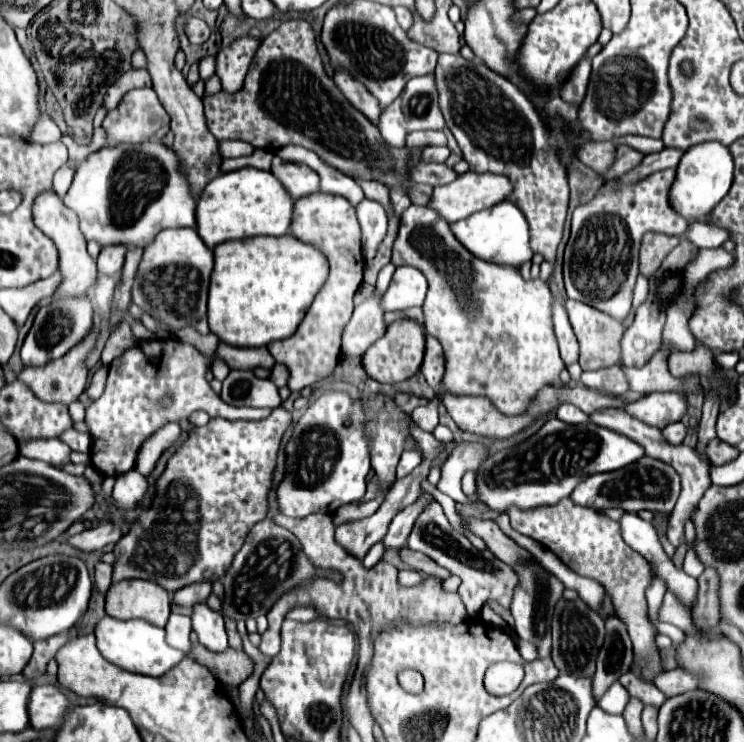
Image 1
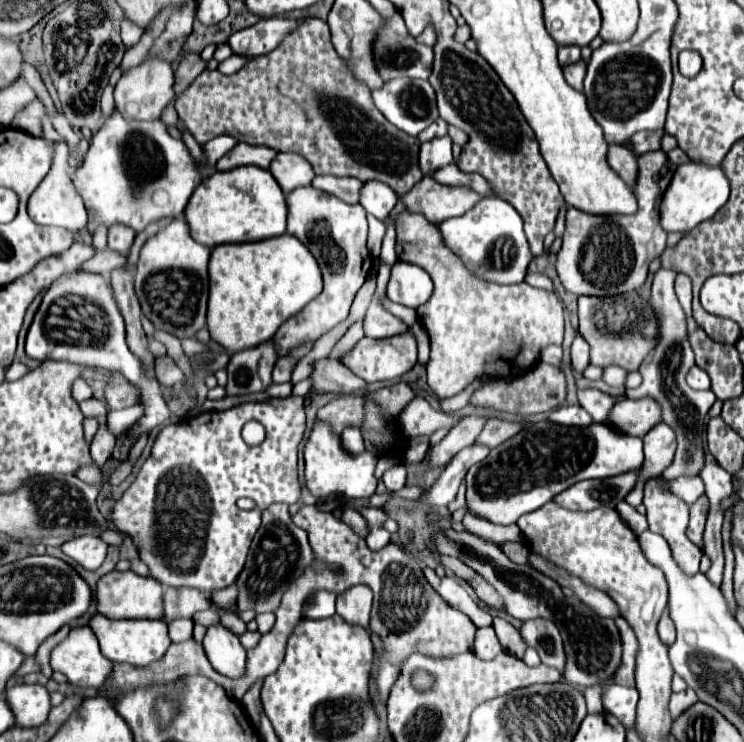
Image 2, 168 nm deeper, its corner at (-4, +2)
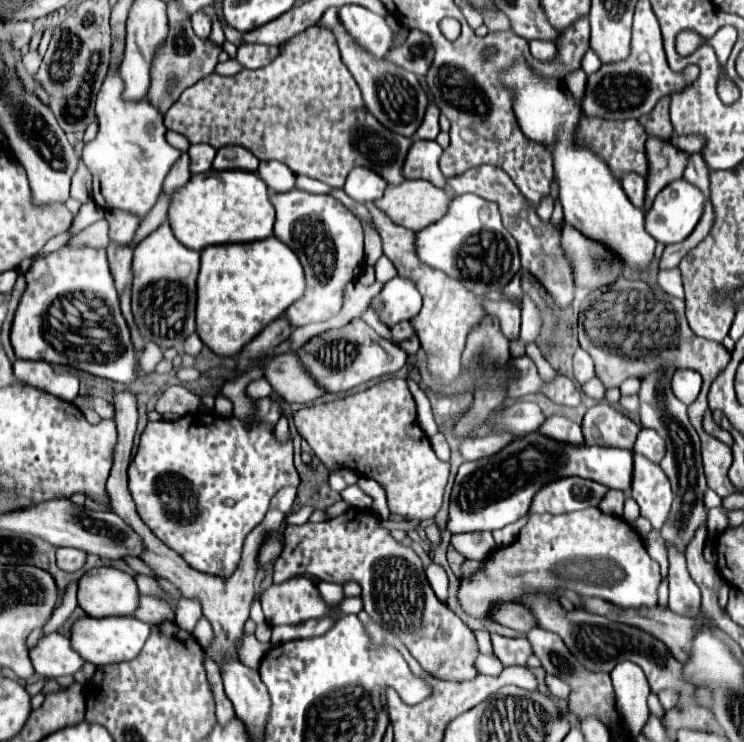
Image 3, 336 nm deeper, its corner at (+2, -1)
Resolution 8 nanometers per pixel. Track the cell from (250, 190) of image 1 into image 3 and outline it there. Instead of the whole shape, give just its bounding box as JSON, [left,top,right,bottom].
[168,169,274,251]

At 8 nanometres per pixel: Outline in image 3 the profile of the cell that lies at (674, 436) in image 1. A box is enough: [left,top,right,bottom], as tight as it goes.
[634,429,666,463]

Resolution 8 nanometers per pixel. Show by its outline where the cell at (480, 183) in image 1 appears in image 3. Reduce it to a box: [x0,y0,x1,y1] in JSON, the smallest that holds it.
[376,181,452,231]

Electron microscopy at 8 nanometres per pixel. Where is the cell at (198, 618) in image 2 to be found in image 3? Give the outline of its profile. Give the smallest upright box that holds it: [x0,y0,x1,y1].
[240,635,270,669]

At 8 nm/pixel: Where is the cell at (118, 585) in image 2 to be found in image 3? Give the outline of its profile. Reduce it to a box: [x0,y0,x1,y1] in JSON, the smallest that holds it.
[78,567,138,617]

